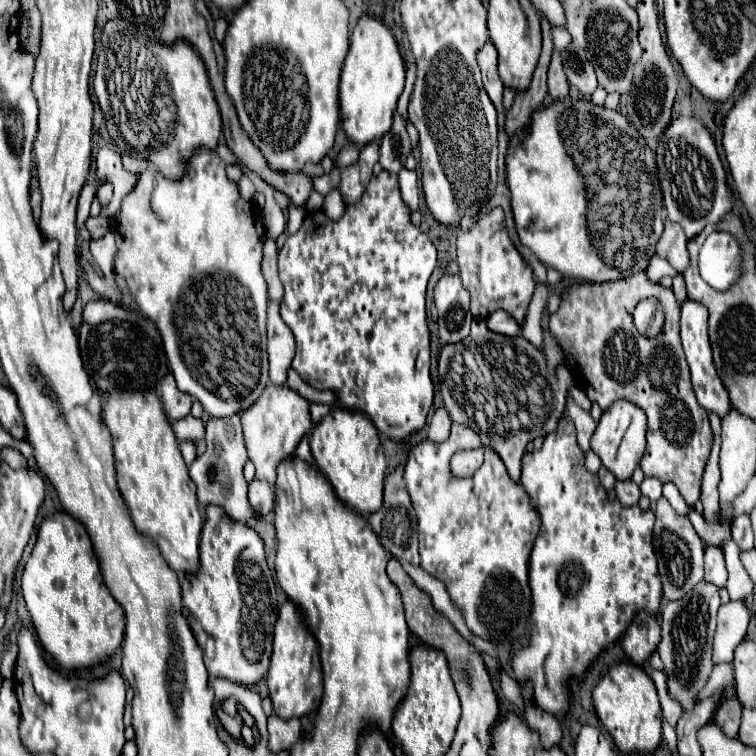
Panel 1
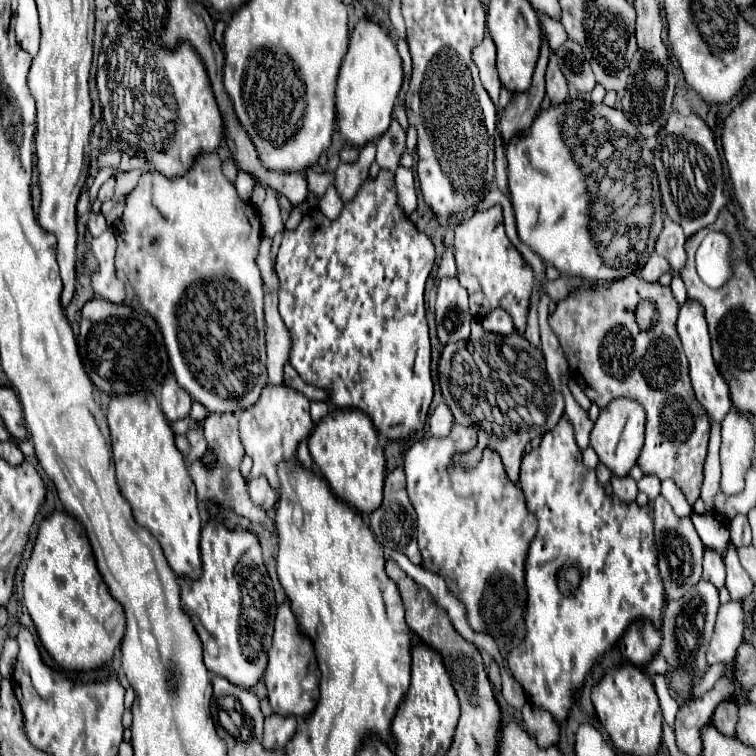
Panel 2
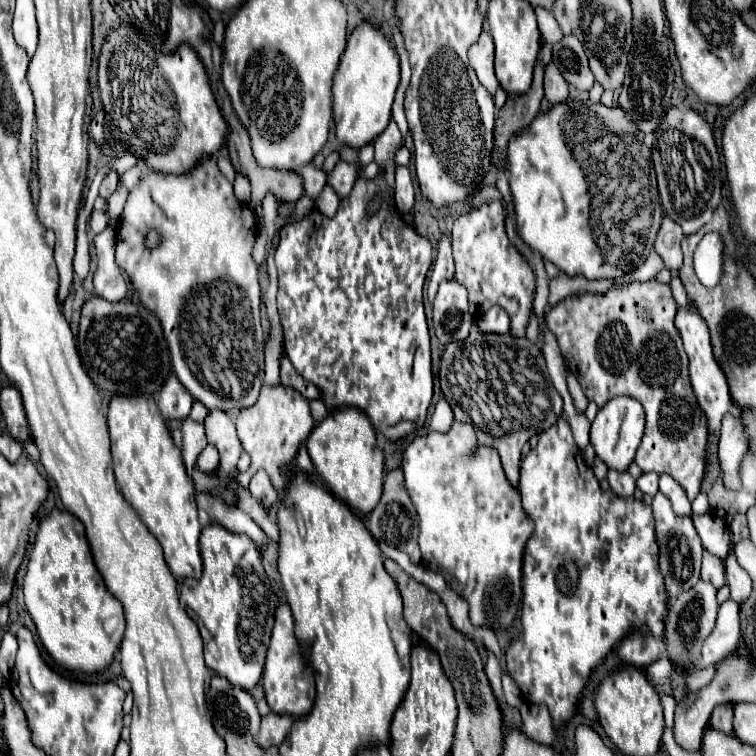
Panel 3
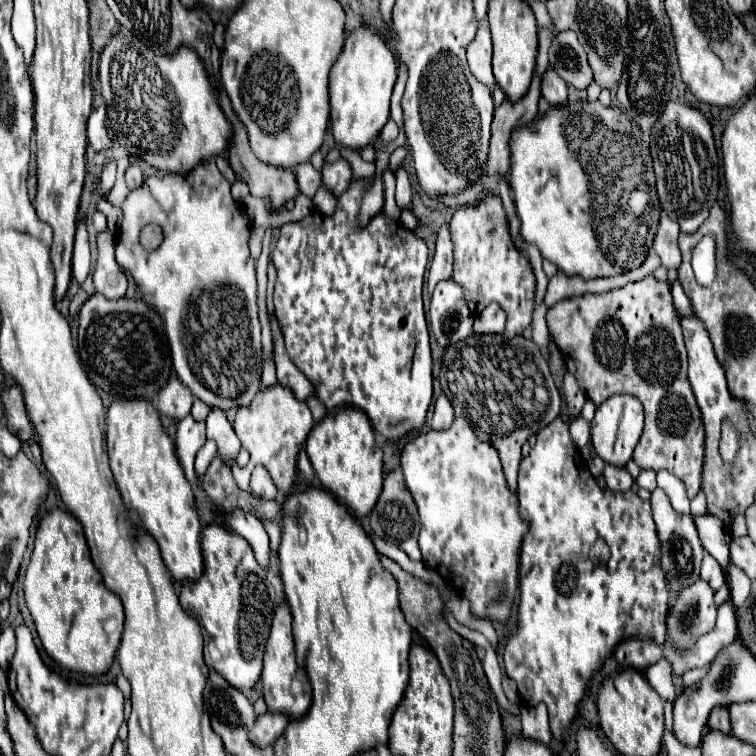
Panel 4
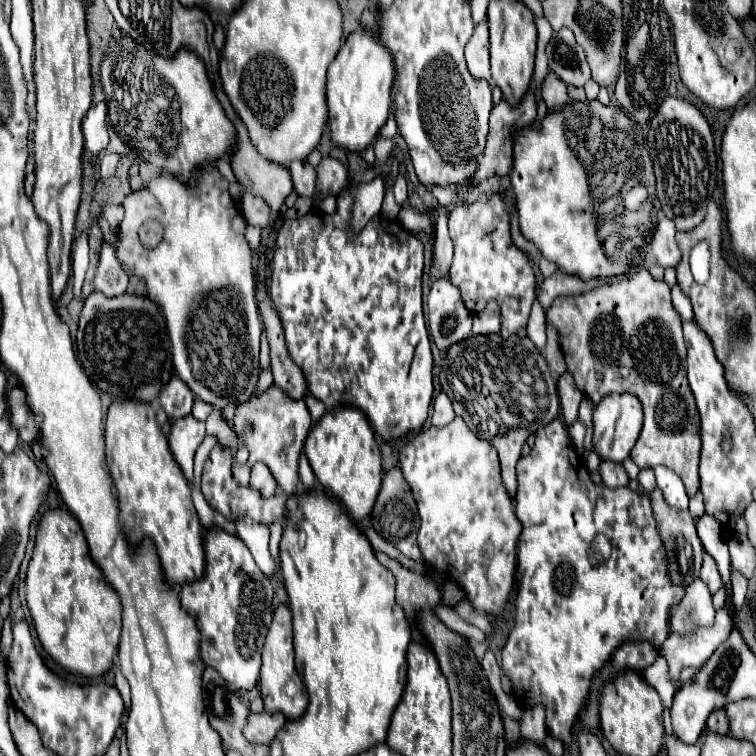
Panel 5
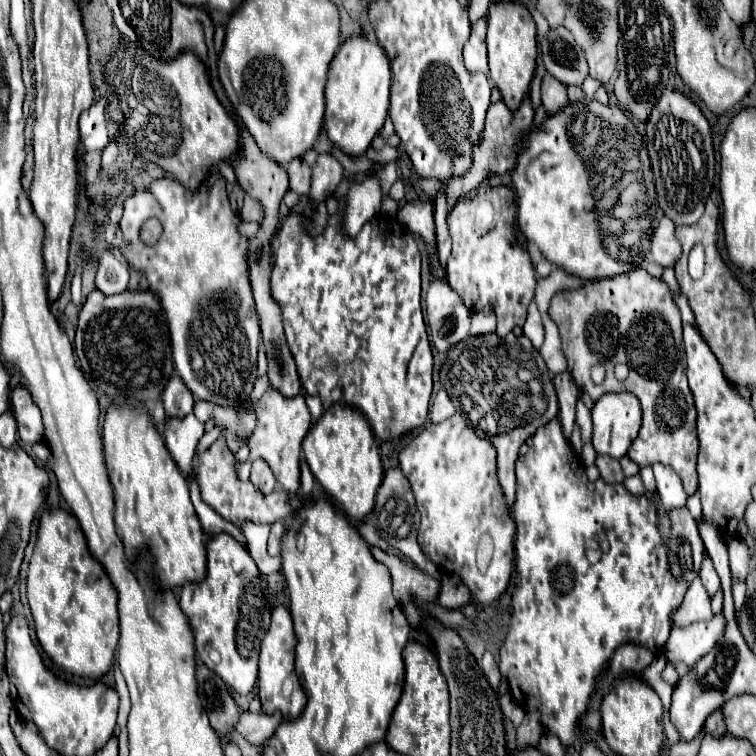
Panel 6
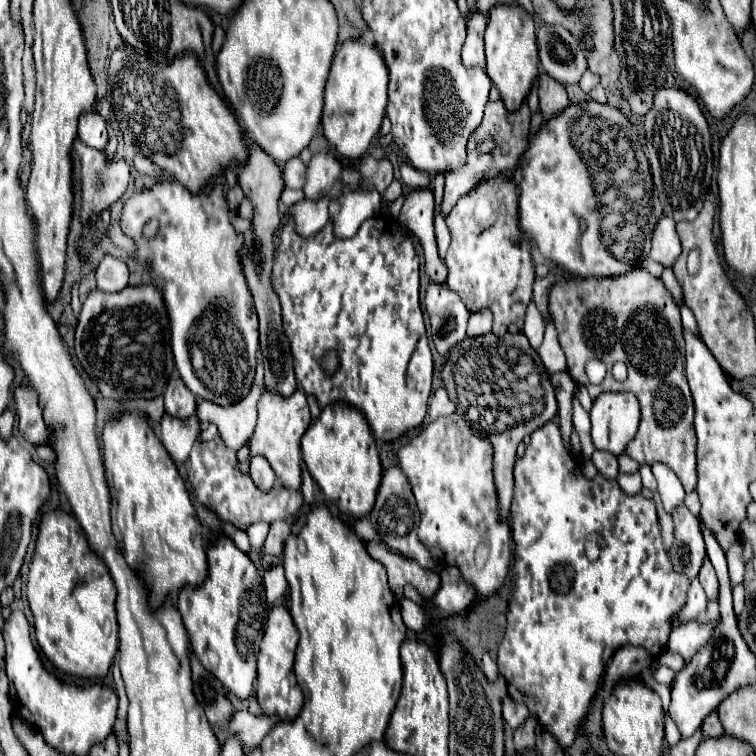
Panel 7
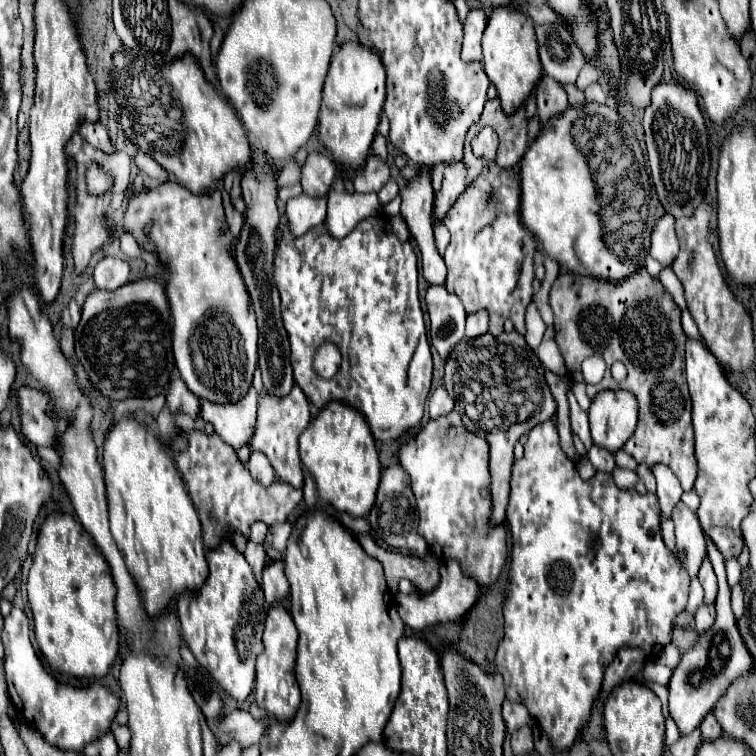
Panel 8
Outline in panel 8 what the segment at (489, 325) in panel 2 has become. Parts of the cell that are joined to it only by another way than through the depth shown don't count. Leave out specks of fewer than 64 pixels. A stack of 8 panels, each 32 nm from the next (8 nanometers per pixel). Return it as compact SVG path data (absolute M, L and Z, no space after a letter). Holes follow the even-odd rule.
M480 310L476 314L470 314L466 320L466 338L476 338L480 334L488 332L488 312Z

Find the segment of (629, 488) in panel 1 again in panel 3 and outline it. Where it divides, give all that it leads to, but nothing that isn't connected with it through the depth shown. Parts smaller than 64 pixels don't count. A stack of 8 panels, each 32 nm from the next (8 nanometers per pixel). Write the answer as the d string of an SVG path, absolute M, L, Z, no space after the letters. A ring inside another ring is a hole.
M608 470L608 484L614 494L620 498L634 498L636 492L636 480L628 472L614 472Z

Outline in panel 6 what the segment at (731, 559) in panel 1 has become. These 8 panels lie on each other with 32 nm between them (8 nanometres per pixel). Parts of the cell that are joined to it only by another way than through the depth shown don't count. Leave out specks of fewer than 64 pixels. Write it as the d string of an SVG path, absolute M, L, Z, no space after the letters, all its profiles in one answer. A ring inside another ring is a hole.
M734 580L732 582L732 592L734 592L734 608L736 612L742 608L744 604L744 596L746 596L746 582L744 580Z

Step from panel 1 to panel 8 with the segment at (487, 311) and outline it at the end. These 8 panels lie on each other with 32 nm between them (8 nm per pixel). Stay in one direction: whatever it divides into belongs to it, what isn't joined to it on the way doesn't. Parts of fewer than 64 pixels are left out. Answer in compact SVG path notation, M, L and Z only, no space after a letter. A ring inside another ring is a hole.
M484 128L472 142L474 154L488 158L488 170L468 188L444 218L450 230L450 244L444 254L448 266L446 288L454 292L468 314L478 310L490 312L490 334L498 336L504 332L504 322L512 320L516 330L524 334L524 312L528 306L528 288L532 302L534 282L534 250L536 240L520 224L520 182L516 168L500 170L494 164L498 138L492 128Z

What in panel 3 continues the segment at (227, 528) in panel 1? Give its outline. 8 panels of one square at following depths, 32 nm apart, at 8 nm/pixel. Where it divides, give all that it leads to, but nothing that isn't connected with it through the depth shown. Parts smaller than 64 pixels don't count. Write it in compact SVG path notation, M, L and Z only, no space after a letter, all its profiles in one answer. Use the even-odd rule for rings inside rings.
M212 522L202 528L202 578L180 586L180 604L196 621L204 638L204 660L210 670L224 676L232 686L250 690L264 672L264 656L274 624L274 590L264 572L260 548L246 534L232 534Z

